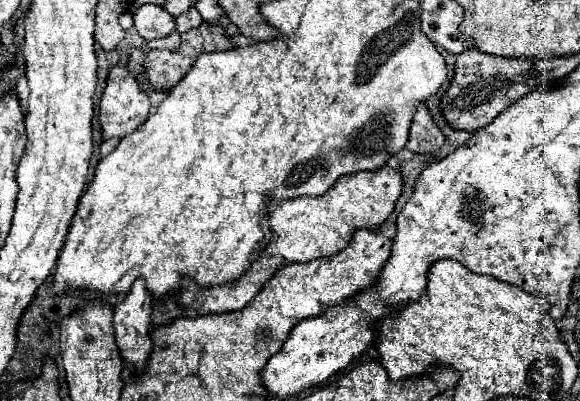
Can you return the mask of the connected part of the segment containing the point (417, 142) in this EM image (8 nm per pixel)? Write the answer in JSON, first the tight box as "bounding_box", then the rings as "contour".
{"bounding_box":[405,104,445,154],"contour":[[[417,104],[417,112],[409,128],[409,142],[405,148],[417,154],[433,154],[443,146],[443,142],[445,142],[445,136],[435,126],[425,104]]]}

